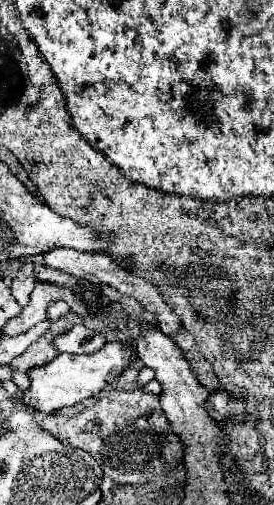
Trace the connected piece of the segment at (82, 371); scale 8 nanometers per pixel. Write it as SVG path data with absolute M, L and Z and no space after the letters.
M108 342L101 348L101 351L91 353L91 355L59 353L57 359L53 359L51 363L31 369L31 373L29 373L31 387L23 395L23 403L31 409L37 409L43 413L53 413L57 409L77 405L83 399L97 395L107 383L117 379L117 376L125 370L129 362L138 358L135 350L134 357L128 358L125 355L126 350L129 353L125 345L120 345L118 342Z

